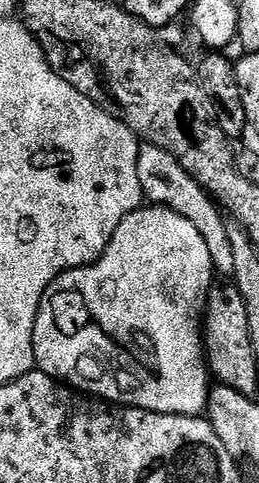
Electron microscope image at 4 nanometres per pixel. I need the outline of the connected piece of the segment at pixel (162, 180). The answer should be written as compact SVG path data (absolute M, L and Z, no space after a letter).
M142 145L137 151L137 167L139 168L139 184L142 195L154 206L166 206L168 210L179 212L183 220L191 220L207 243L207 252L211 252L213 269L218 275L232 275L234 253L231 252L231 241L228 240L226 217L222 214L216 202L209 197L209 193L198 184L193 177L167 152L158 146Z

